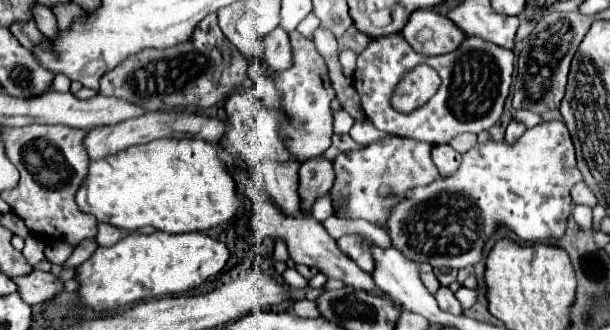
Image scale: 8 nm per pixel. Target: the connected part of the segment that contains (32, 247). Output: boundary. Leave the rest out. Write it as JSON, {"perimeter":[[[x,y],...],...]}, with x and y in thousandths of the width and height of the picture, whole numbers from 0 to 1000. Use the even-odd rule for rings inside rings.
{"perimeter":[[[52,712],[41,727],[36,770],[51,806],[57,806],[74,782],[72,758],[74,736],[66,721]]]}

